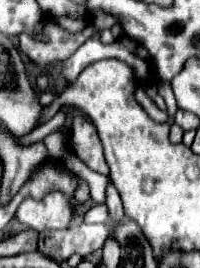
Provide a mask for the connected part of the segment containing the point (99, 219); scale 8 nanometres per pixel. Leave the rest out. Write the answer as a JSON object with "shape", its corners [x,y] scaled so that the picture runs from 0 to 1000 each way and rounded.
{"shape":[[[465,765],[425,795],[425,832],[535,832],[535,825],[545,825],[545,795],[525,765]]]}

